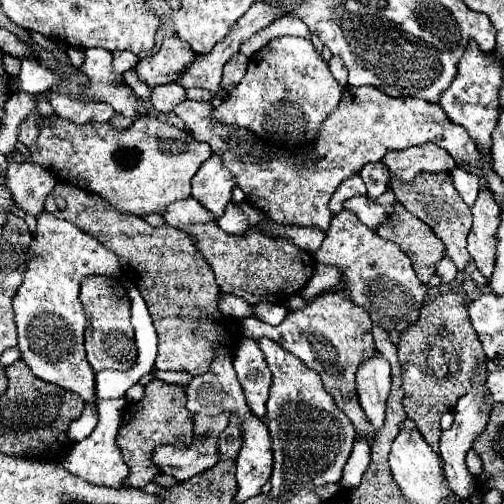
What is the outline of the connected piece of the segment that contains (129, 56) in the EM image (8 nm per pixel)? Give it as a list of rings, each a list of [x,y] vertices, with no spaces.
[[[114,51],[114,69],[116,71],[128,71],[128,69],[134,69],[140,61],[138,55],[134,55],[132,51]]]

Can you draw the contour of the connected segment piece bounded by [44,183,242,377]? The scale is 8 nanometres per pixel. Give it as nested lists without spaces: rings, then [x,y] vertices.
[[[56,183],[44,209],[92,233],[118,255],[124,277],[138,287],[150,309],[158,333],[156,369],[184,371],[194,377],[204,375],[216,357],[216,345],[224,345],[226,351],[238,345],[242,321],[218,309],[220,287],[214,281],[214,271],[186,231],[166,225],[152,227],[144,219],[116,211],[106,199],[70,183]]]

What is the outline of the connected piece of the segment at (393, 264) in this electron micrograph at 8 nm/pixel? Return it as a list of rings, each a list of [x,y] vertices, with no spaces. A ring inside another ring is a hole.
[[[342,209],[334,215],[322,245],[314,253],[314,259],[318,263],[338,267],[342,273],[340,283],[346,291],[350,291],[352,303],[364,307],[374,325],[380,325],[388,333],[402,333],[408,325],[416,323],[430,285],[416,277],[410,257],[402,253],[396,243],[378,237],[376,231],[370,231],[364,223],[360,223],[354,211]]]

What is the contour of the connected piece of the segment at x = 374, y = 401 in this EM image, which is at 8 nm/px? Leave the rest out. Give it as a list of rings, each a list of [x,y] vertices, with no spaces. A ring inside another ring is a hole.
[[[378,353],[374,359],[362,363],[356,375],[356,389],[360,397],[360,405],[372,423],[374,429],[384,425],[386,399],[390,395],[390,365]]]

